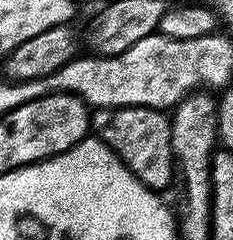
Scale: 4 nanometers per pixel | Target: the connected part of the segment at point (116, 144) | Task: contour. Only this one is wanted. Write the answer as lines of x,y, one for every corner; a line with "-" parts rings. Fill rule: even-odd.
101,107
90,115
90,127
111,151
150,190
164,193
173,186
171,118
155,107

